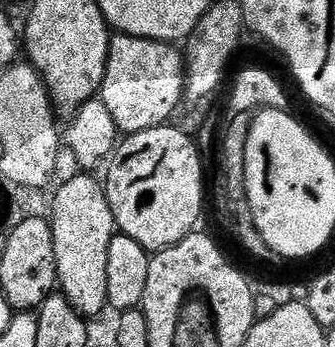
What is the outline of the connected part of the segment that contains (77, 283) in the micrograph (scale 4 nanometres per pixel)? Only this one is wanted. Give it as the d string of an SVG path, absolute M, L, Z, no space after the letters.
M94 175L70 177L52 197L48 220L56 243L56 271L62 296L87 319L108 309L108 243L116 236L112 207L101 180Z

